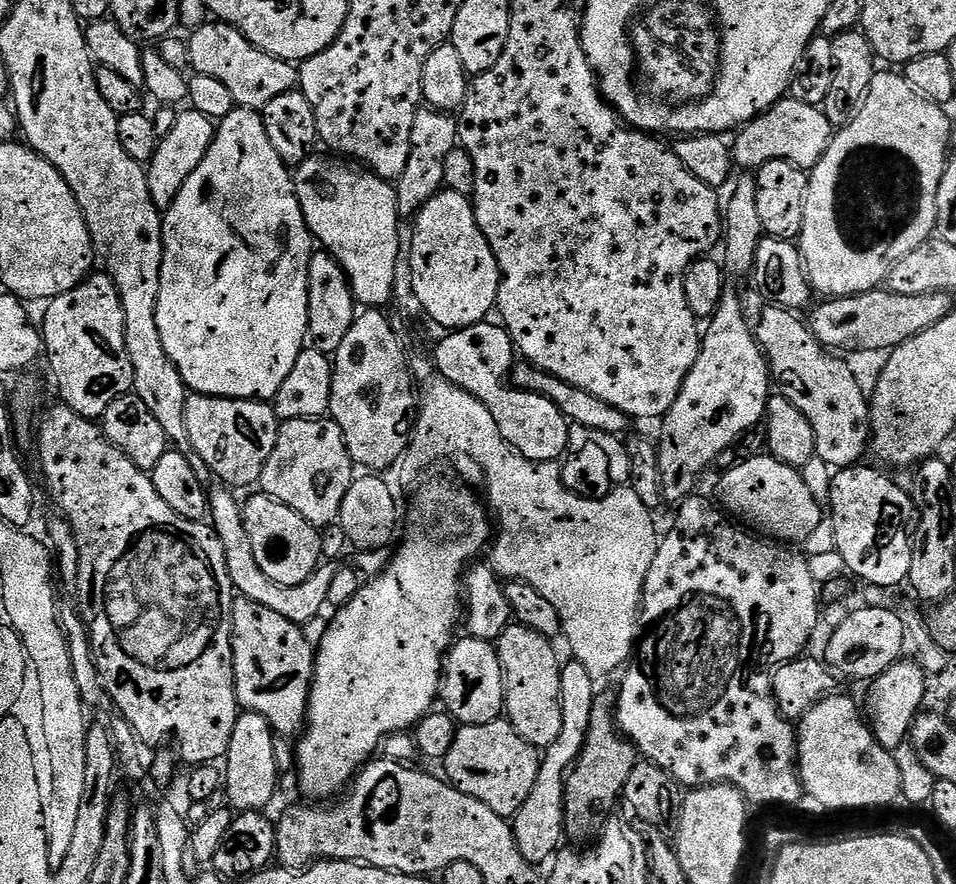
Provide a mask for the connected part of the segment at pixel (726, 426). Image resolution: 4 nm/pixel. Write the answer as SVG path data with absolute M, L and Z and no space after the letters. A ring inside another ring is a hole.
M725 295L703 329L698 362L694 362L674 406L662 418L664 433L658 439L658 451L663 499L680 502L693 495L700 475L743 432L765 419L773 392L768 357L760 349L741 297Z

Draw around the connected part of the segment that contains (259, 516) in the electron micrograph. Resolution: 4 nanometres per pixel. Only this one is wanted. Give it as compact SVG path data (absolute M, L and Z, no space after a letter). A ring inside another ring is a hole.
M257 494L242 504L246 534L250 534L250 546L254 546L254 558L262 566L266 578L274 578L282 586L298 586L315 574L322 564L320 532L306 518L302 518L290 506L278 502L273 496Z

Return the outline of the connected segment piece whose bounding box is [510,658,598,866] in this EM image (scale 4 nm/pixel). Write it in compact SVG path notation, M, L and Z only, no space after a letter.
M575 658L569 659L569 664L567 661L561 667L560 705L562 706L562 730L558 733L558 738L554 738L552 745L543 749L538 778L534 778L534 790L530 790L530 798L526 798L526 802L522 802L522 806L510 820L512 833L518 842L518 850L522 850L522 858L526 858L526 862L531 864L543 866L546 863L545 865L547 865L557 855L558 849L561 847L561 845L559 846L560 839L565 839L564 785L570 769L582 754L582 748L588 737L590 710L594 710L594 698L598 691L598 685L596 684L597 681L590 674L590 670L586 670L586 666L582 666Z

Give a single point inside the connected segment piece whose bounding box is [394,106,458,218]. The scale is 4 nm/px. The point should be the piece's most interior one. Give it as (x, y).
(435, 133)

